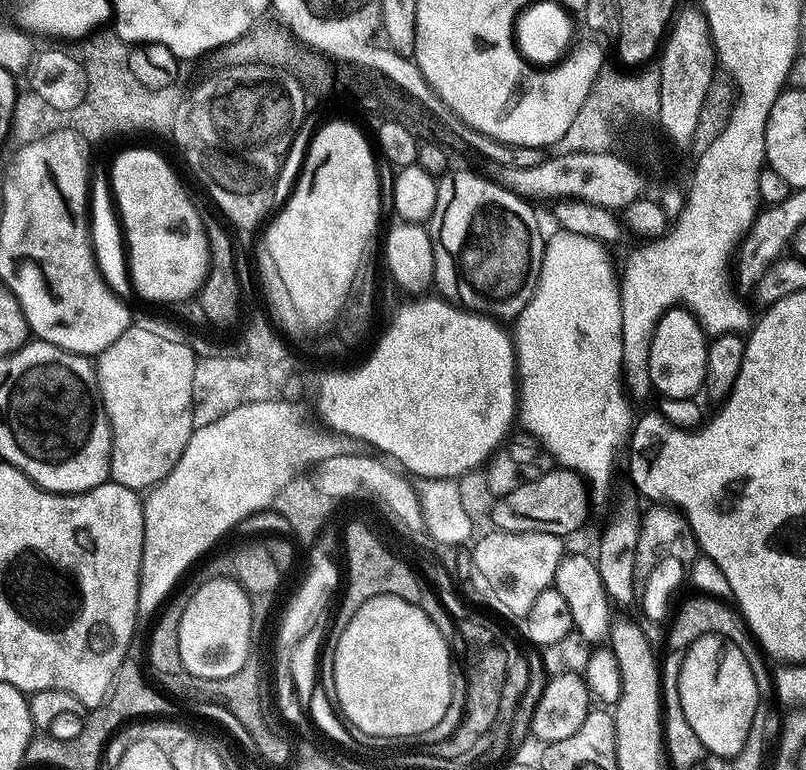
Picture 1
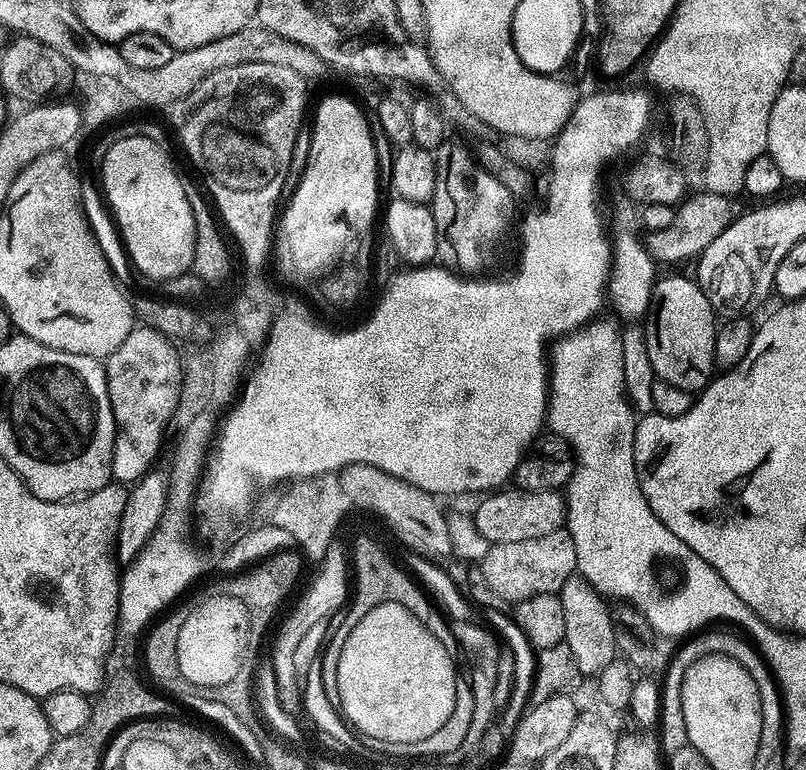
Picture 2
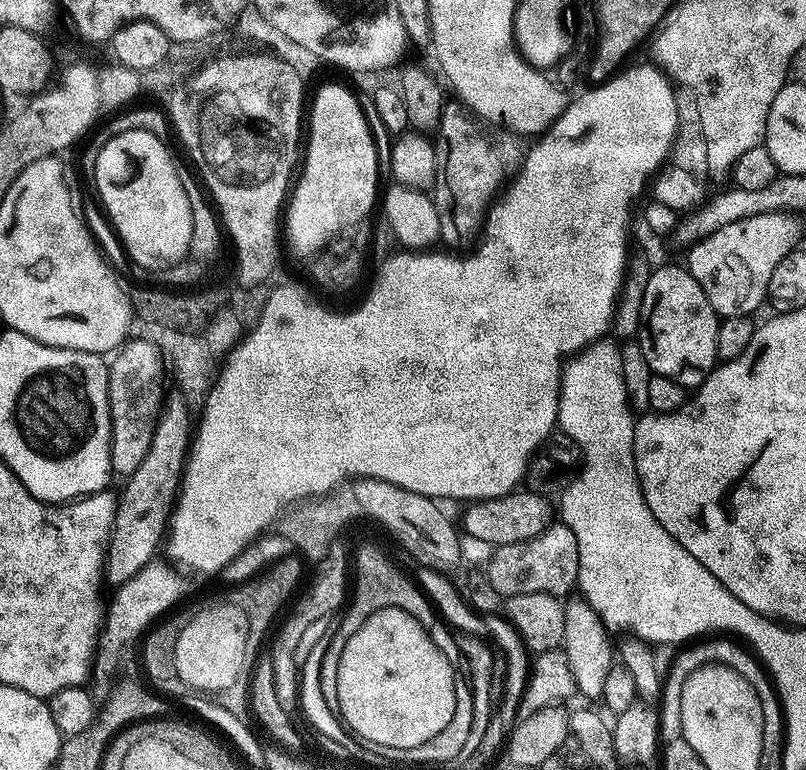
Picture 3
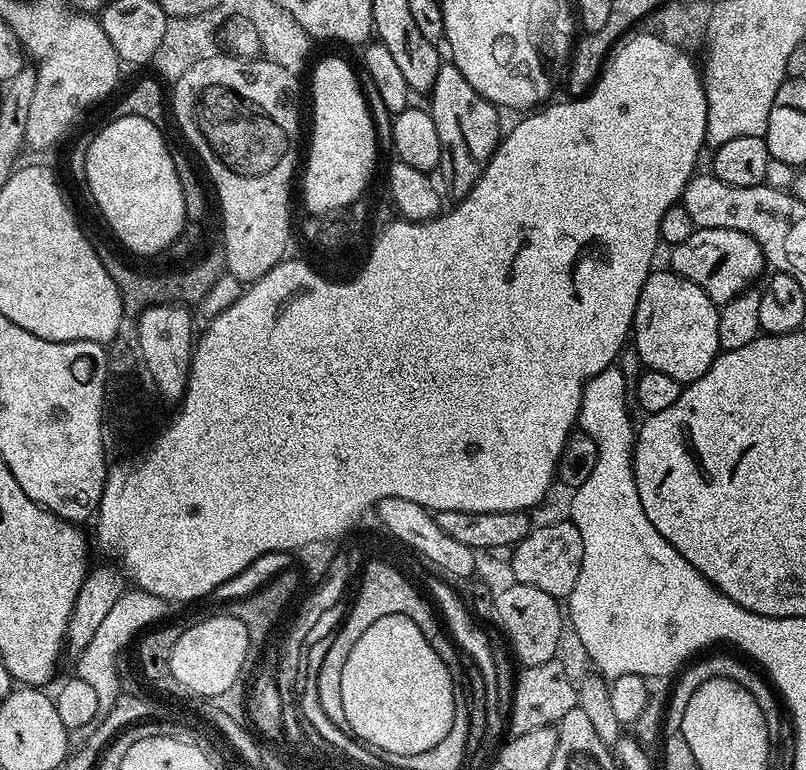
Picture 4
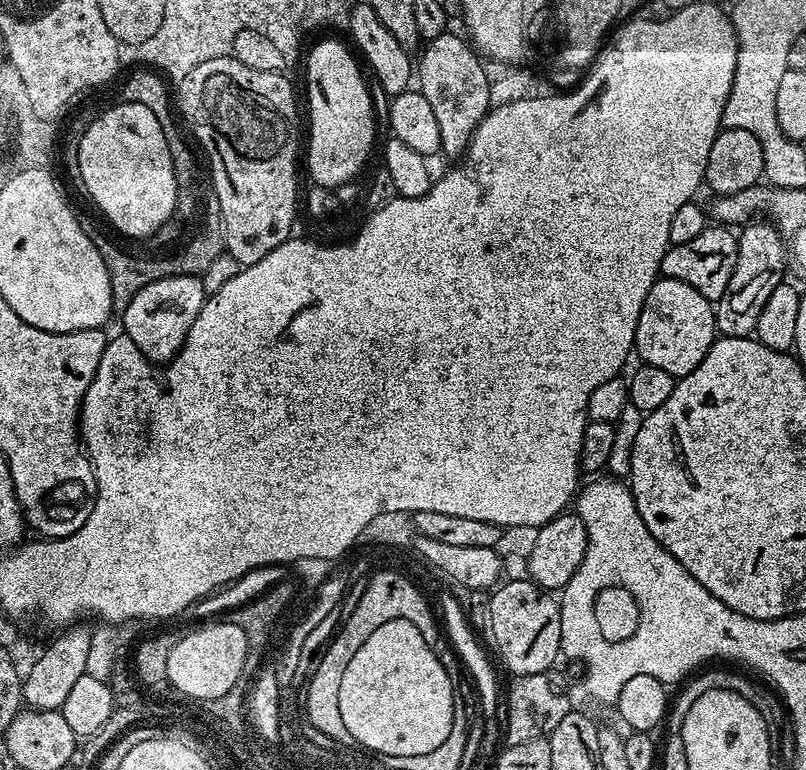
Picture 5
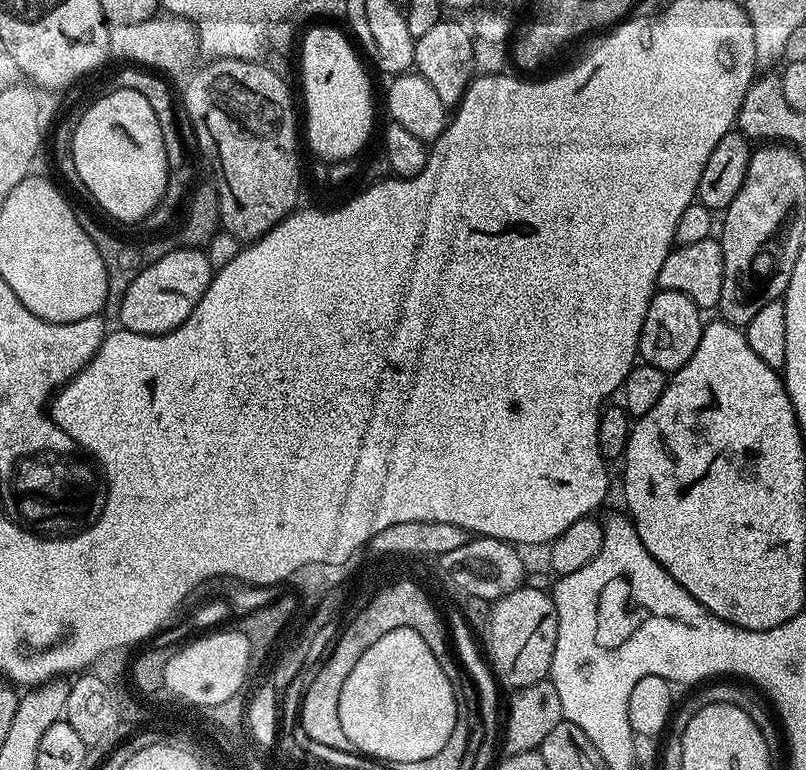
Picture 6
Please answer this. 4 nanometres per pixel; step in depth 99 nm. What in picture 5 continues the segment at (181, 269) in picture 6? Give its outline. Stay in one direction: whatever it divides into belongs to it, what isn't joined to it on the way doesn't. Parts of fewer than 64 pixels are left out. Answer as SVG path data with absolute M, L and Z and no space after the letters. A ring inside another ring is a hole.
M167 276L158 278L154 282L150 282L150 286L142 286L142 290L138 290L138 294L134 294L134 298L130 298L130 306L126 306L126 310L122 313L123 335L128 336L130 342L134 342L134 346L138 346L138 350L142 350L142 354L148 360L153 362L170 361L179 354L180 348L186 342L186 334L190 334L190 326L194 326L194 318L198 318L205 299L206 293L201 277Z

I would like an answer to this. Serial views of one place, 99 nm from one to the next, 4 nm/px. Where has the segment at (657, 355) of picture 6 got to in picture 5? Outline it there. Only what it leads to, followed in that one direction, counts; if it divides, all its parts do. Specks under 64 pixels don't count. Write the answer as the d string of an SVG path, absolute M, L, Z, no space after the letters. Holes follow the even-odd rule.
M669 276L657 278L654 286L650 286L650 294L646 294L646 302L638 318L634 351L641 356L643 363L658 366L658 370L666 370L666 374L679 378L690 374L690 370L694 370L694 366L698 366L698 362L706 358L706 350L710 350L710 346L717 339L716 309L713 301L702 298L702 294L698 294L694 286L686 286L686 282L678 282Z

